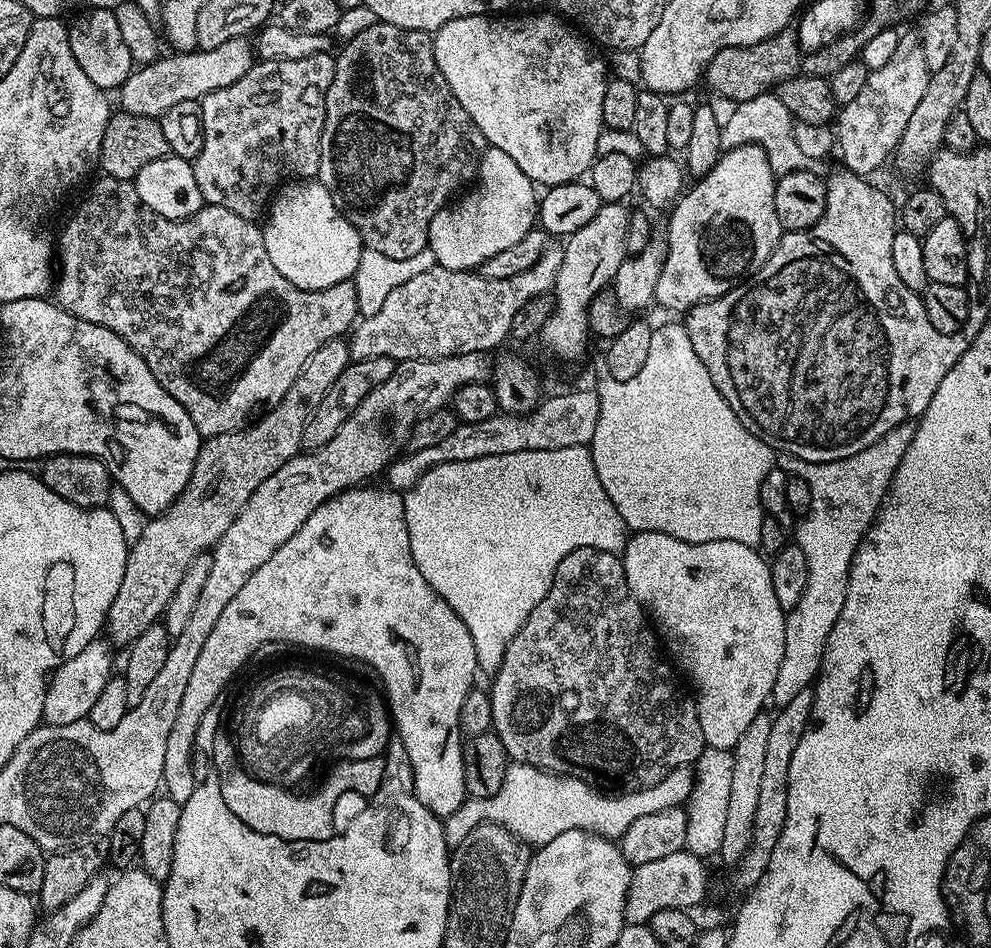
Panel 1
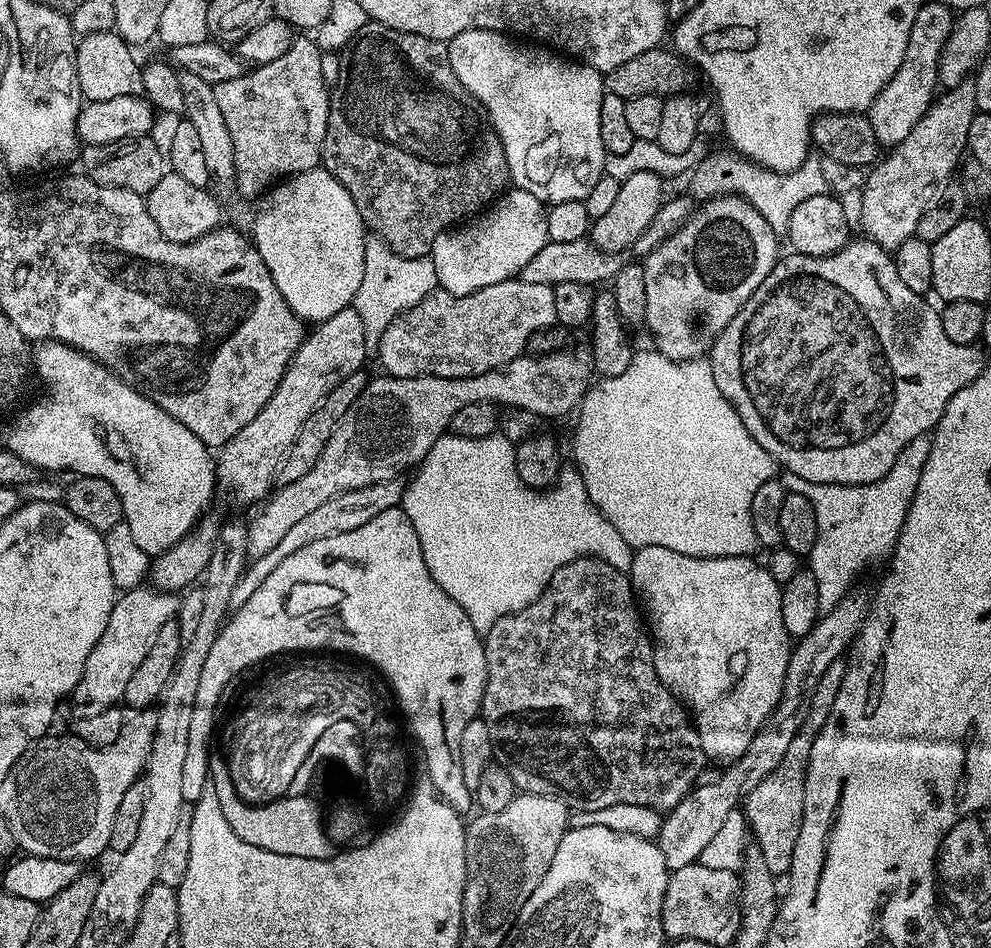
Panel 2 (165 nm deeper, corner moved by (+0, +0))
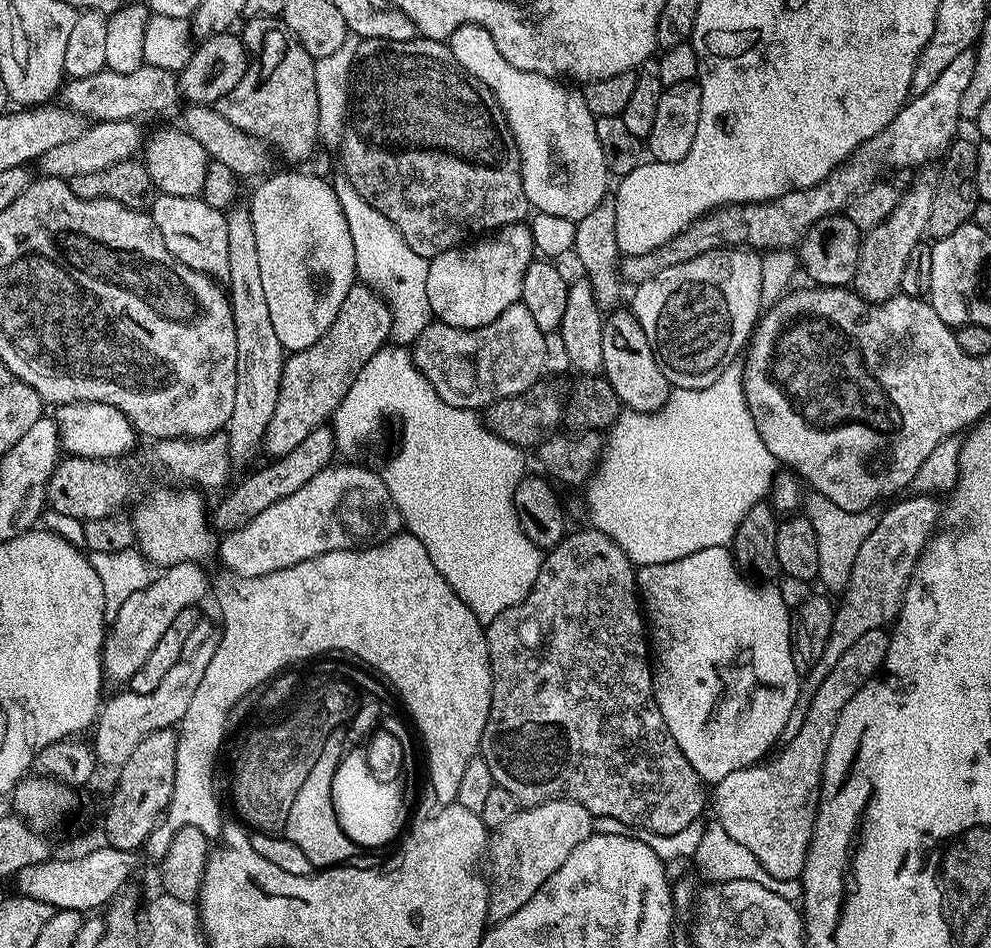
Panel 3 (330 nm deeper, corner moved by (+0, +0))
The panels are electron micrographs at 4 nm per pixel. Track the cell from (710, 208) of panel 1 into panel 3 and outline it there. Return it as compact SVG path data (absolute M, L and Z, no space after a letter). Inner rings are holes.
M719 248L698 254L690 262L678 262L678 266L670 266L662 274L654 274L654 278L635 285L630 311L636 316L638 326L642 326L662 374L666 374L673 389L710 386L726 366L737 363L762 315L761 257L759 251L747 248Z

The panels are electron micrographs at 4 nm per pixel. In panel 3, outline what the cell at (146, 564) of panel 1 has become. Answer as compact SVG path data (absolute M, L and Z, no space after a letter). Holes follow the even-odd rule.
M353 284L330 330L326 330L314 346L306 346L306 350L293 352L285 359L278 406L274 406L274 418L270 418L270 426L266 426L263 451L268 451L272 458L290 454L290 450L310 434L310 430L325 423L342 398L346 398L346 390L354 386L354 378L358 378L362 366L366 366L366 362L389 343L391 334L392 319L384 299L364 284Z

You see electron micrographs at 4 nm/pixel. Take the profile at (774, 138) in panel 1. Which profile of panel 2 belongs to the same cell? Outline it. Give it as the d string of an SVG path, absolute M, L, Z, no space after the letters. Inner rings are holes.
M713 152L694 169L689 177L689 195L695 201L711 200L715 196L738 195L748 200L752 206L768 222L778 236L785 235L789 228L794 209L808 198L825 196L829 193L826 176L822 173L821 159L817 155L809 155L798 171L770 171L759 164L744 158L739 153Z

